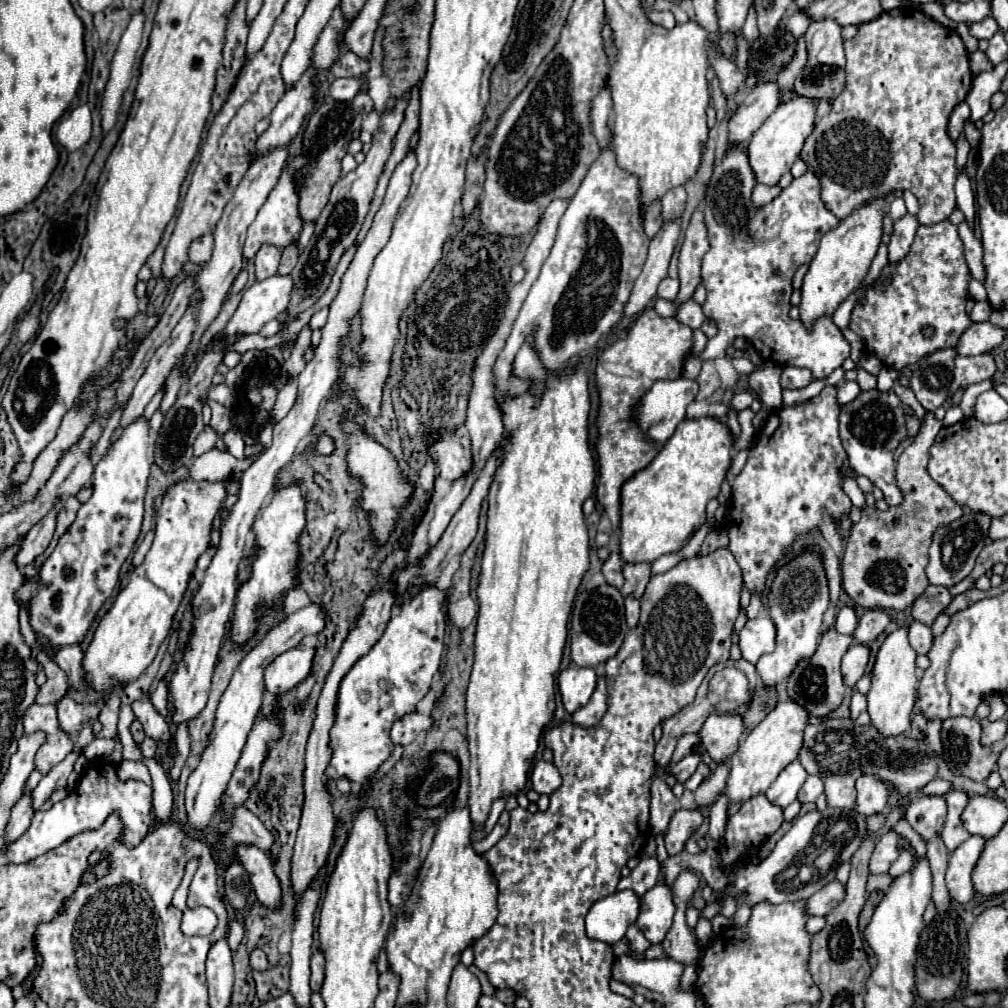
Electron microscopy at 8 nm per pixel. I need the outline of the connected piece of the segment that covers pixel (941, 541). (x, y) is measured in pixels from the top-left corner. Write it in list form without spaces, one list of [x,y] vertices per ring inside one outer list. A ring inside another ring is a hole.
[[[972,512],[968,516],[962,516],[954,522],[950,522],[948,526],[940,526],[936,530],[936,534],[932,536],[932,546],[930,546],[930,562],[926,566],[926,576],[930,580],[930,584],[942,584],[942,586],[954,586],[960,580],[964,580],[972,568],[974,568],[974,560],[978,556],[978,552],[984,546],[984,540],[988,538],[988,528],[990,528],[992,518],[982,514],[982,512]],[[946,544],[952,544],[952,552],[946,552]]]

